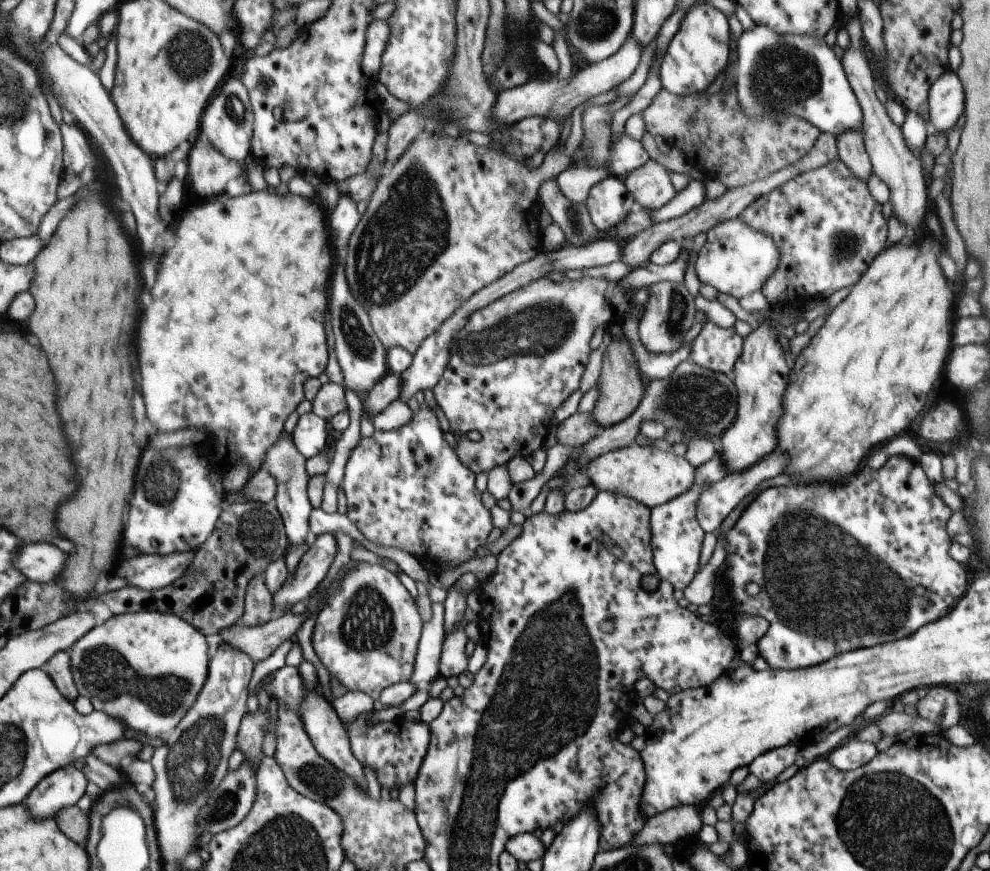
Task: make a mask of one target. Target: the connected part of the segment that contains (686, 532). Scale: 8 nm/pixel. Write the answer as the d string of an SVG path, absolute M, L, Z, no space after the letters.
M716 450L713 457L699 465L694 476L694 483L678 497L667 501L665 504L650 509L650 531L652 532L650 547L656 574L666 580L675 589L684 589L694 577L699 566L699 550L703 540L703 529L696 519L696 504L703 486L708 480L718 481L728 472L724 469L725 461Z

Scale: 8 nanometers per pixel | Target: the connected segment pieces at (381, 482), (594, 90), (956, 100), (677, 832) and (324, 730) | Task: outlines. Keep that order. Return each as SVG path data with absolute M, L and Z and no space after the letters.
M422 404L412 419L399 428L383 431L376 426L373 434L361 438L345 464L340 488L345 496L347 518L365 540L377 546L399 548L421 562L434 560L443 571L471 559L477 546L484 546L493 528L489 511L481 504L480 492L475 488L473 472L461 464L429 405Z
M629 35L625 42L615 51L615 54L607 59L591 63L587 68L580 69L576 75L572 74L569 82L559 81L555 76L551 76L547 82L527 82L519 88L501 91L495 95L490 120L495 125L510 125L522 118L530 116L549 117L556 120L563 126L565 118L572 112L573 108L582 102L587 102L591 96L597 96L601 92L611 90L626 78L629 78L639 62L641 48Z
M951 70L938 76L928 90L930 132L949 130L963 114L963 88Z
M679 805L647 818L644 827L629 845L677 844L697 836L702 820L700 808L694 805Z
M303 660L303 662L297 666L297 670L306 688L306 696L298 705L300 708L299 718L301 719L304 731L307 733L308 739L311 741L315 752L317 752L321 758L330 762L337 770L341 769L341 772L346 774L357 787L360 789L366 788L362 766L351 754L345 729L334 713L332 706L329 705L323 696L321 696L321 692L319 692L315 669L309 662Z

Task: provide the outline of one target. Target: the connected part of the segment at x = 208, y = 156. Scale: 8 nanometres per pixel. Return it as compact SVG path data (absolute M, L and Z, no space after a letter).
M201 137L192 144L186 159L192 192L203 200L221 197L229 180L242 180L242 164L225 158Z

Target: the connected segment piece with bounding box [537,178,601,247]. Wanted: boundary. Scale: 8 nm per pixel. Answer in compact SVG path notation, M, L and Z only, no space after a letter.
M547 179L538 186L538 200L545 208L552 222L557 224L564 236L564 244L582 247L599 239L597 228L592 223L585 204L573 204L556 187L553 179Z

